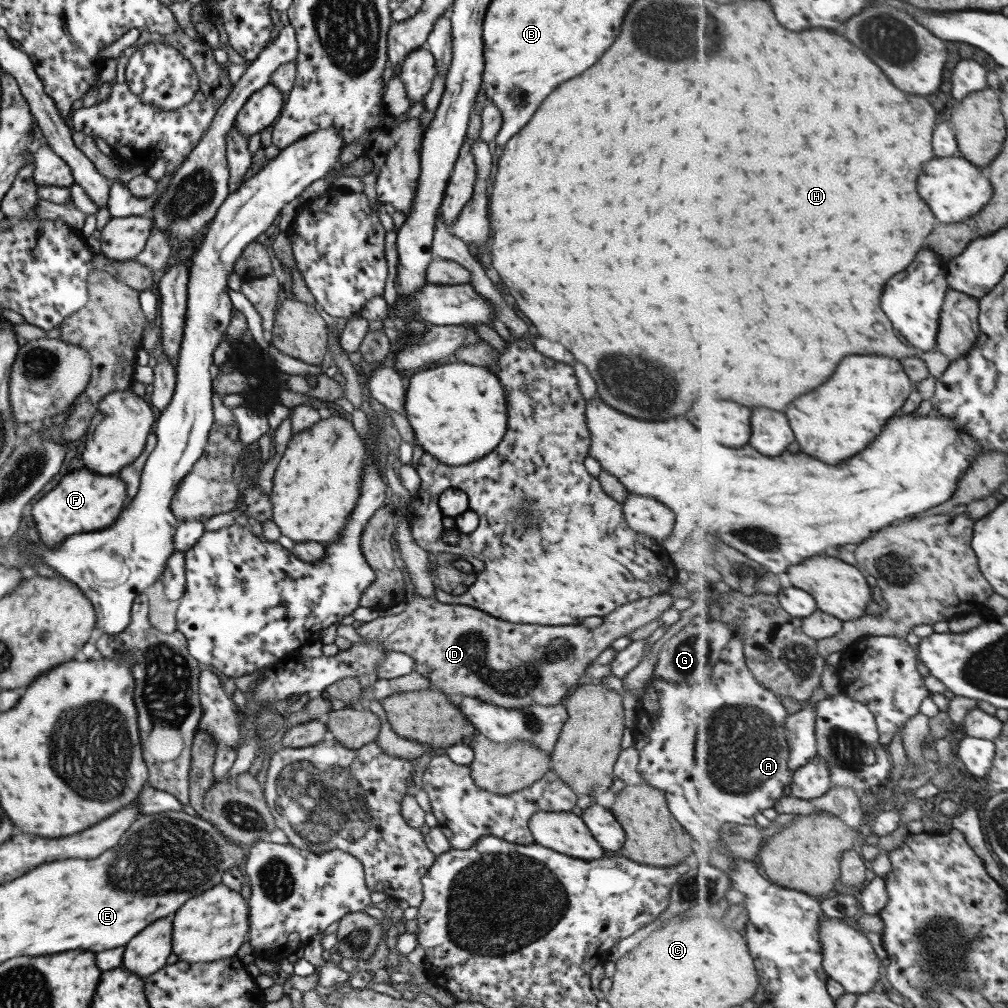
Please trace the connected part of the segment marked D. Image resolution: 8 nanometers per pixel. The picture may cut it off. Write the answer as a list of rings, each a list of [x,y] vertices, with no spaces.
[[[667,593],[614,608],[603,618],[599,628],[587,630],[583,626],[537,626],[537,624],[509,624],[487,616],[468,605],[441,604],[435,597],[419,597],[413,594],[401,612],[395,615],[375,618],[355,629],[363,639],[375,639],[393,652],[409,655],[414,660],[414,671],[427,678],[433,690],[441,690],[452,702],[464,697],[481,700],[505,710],[521,710],[539,704],[553,706],[561,703],[577,685],[579,676],[593,662],[599,653],[621,636],[629,635],[637,628],[657,618],[669,618],[670,606],[677,598]]]

